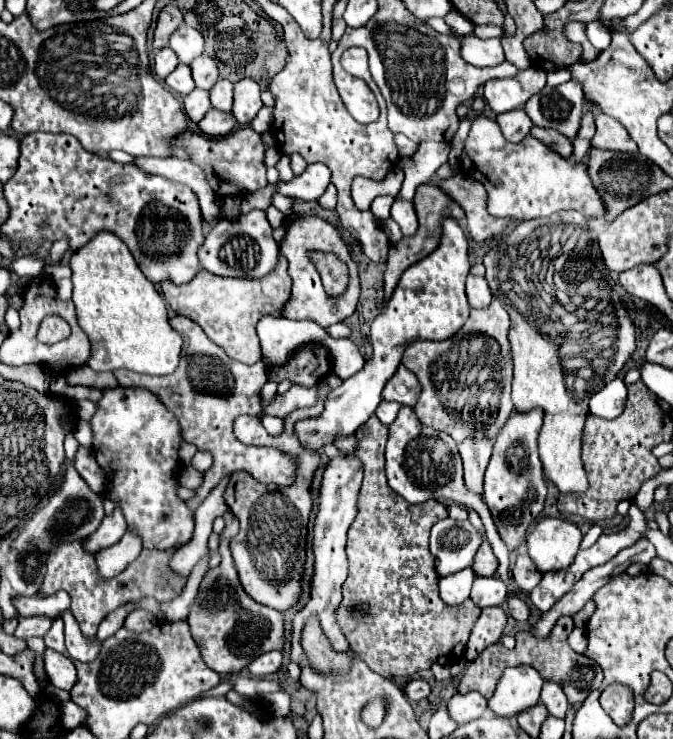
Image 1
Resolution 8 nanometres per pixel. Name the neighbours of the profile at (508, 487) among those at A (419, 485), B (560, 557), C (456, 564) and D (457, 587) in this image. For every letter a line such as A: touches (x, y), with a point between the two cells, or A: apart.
A: touches (486, 505)
B: touches (526, 535)
C: apart
D: apart

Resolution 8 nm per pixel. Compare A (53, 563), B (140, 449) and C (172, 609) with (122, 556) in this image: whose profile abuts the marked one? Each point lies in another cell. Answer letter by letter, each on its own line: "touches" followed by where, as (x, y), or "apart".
A: touches (118, 573)
B: touches (138, 535)
C: apart

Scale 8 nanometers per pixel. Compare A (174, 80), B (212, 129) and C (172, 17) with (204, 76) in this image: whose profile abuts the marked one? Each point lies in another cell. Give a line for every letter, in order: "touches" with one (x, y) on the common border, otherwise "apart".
A: touches (191, 76)
B: apart
C: apart

